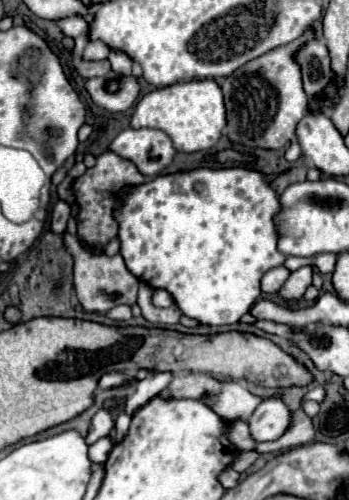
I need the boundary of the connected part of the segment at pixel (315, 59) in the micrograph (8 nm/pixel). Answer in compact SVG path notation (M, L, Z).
M309 39L297 49L293 55L303 77L303 87L309 97L329 87L333 79L333 71L329 67L329 51L323 41Z

